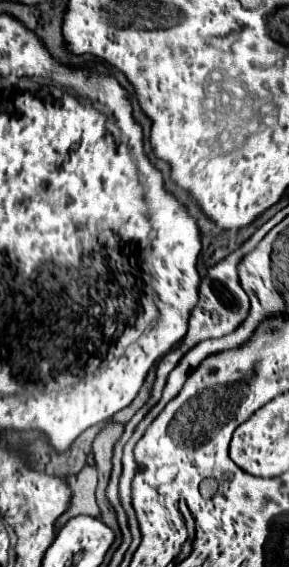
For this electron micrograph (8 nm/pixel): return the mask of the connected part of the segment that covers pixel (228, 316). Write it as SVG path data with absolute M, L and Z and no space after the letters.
M267 223L261 225L237 251L233 251L231 255L227 255L225 259L221 259L219 263L215 263L213 267L207 269L207 273L205 273L205 277L201 279L201 285L199 285L199 301L197 301L197 307L191 311L191 317L189 317L189 323L187 323L189 329L187 329L183 341L181 341L175 349L171 349L171 353L167 353L167 355L159 361L157 371L155 371L155 381L153 381L153 387L151 387L151 397L149 397L149 401L137 411L137 415L145 415L145 413L159 401L169 371L179 363L179 359L187 353L187 349L191 349L191 347L197 345L199 341L205 341L207 335L227 335L227 333L231 333L231 331L233 331L235 327L239 327L239 323L247 317L247 313L249 313L249 297L245 295L245 291L243 291L241 285L239 285L237 269L235 269L235 267L237 267L239 259L241 259L247 251L251 251L251 249L257 245L257 241L263 239L263 235L267 235Z

